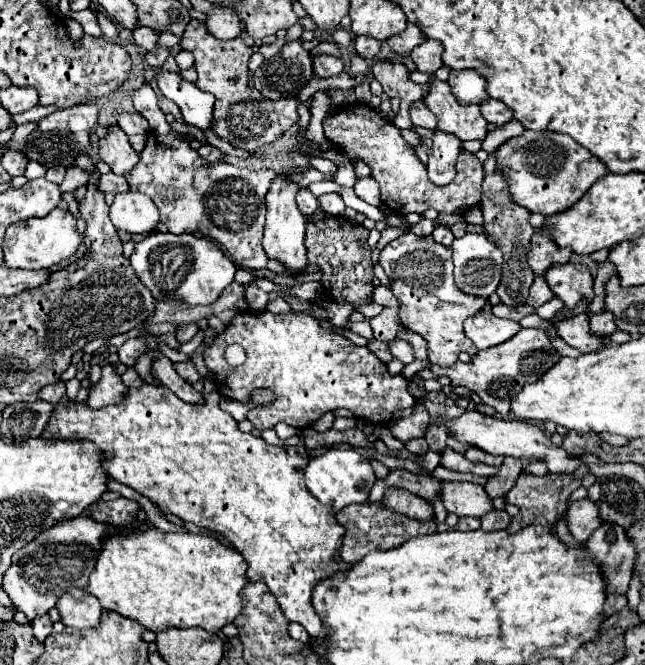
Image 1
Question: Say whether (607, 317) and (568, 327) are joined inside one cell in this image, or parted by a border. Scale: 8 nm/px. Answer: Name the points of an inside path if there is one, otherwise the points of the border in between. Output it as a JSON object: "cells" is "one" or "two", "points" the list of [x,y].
{"cells":"two","points":[[589,314],[590,333],[592,335],[600,337],[600,339],[605,339],[609,337]]}

